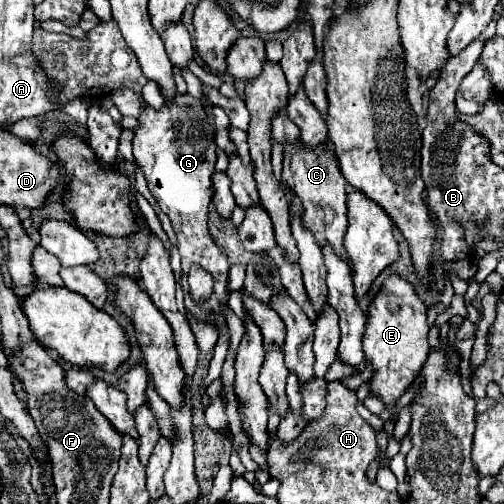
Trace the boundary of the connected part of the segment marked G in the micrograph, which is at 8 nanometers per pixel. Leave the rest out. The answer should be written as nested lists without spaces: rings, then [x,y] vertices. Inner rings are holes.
[[[177,94],[171,100],[165,100],[161,110],[155,110],[149,104],[145,104],[145,110],[137,118],[137,122],[139,124],[135,128],[135,138],[133,138],[133,156],[147,180],[149,192],[157,200],[157,206],[171,218],[171,224],[177,232],[183,280],[187,278],[191,264],[199,264],[215,280],[213,294],[205,300],[205,306],[197,304],[191,298],[189,284],[183,282],[185,308],[193,312],[197,318],[207,320],[209,316],[203,310],[209,308],[221,312],[221,304],[227,302],[229,298],[225,294],[229,264],[225,254],[221,254],[221,250],[213,246],[213,240],[209,238],[207,230],[207,206],[211,204],[213,196],[211,174],[215,172],[215,160],[217,160],[217,146],[213,142],[215,130],[211,118],[207,116],[203,102],[199,98],[193,98],[189,94]]]

